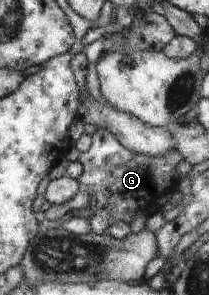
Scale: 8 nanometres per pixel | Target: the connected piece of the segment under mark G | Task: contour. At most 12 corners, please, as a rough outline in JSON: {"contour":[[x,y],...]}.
{"contour":[[98,129],[78,158],[91,232],[160,209],[176,149],[151,157]]}

